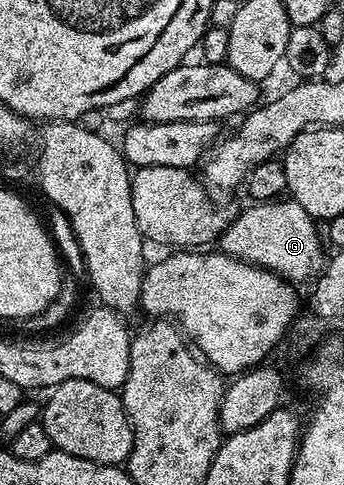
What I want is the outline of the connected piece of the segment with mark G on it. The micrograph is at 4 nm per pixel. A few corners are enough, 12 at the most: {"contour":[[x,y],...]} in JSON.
{"contour":[[287,198],[259,202],[223,252],[297,284],[320,275],[318,225]]}

